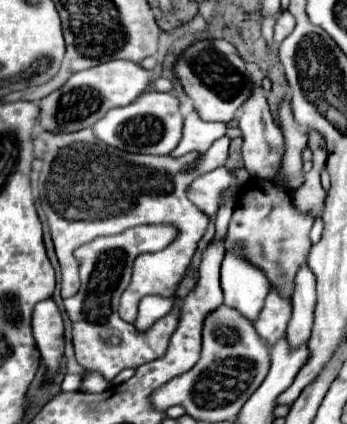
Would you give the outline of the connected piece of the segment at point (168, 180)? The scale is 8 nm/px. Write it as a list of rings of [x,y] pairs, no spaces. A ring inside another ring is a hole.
[[[91,129],[85,131],[75,131],[75,133],[43,133],[41,141],[45,143],[45,151],[41,155],[41,175],[39,175],[39,203],[43,207],[43,211],[47,213],[47,223],[51,229],[51,237],[55,243],[55,253],[61,265],[61,273],[63,273],[63,281],[61,281],[61,297],[67,299],[71,295],[75,295],[79,291],[79,265],[73,259],[73,251],[77,247],[81,247],[87,241],[93,241],[99,235],[117,235],[123,233],[129,227],[135,225],[147,225],[147,223],[171,223],[179,229],[177,239],[165,247],[163,251],[157,253],[141,253],[135,259],[135,267],[133,267],[133,279],[129,283],[129,287],[125,289],[123,297],[121,297],[121,305],[119,305],[119,315],[123,321],[133,323],[137,317],[137,305],[141,301],[141,297],[145,295],[175,295],[175,287],[177,283],[183,279],[187,265],[191,263],[191,257],[197,249],[197,241],[203,237],[209,217],[205,213],[201,213],[185,195],[187,185],[207,173],[213,171],[217,167],[225,165],[227,159],[227,149],[229,149],[229,139],[221,137],[217,139],[207,153],[199,155],[199,153],[187,153],[183,157],[171,157],[171,155],[135,155],[135,153],[127,153],[115,147],[109,147],[105,143],[101,143]]]

